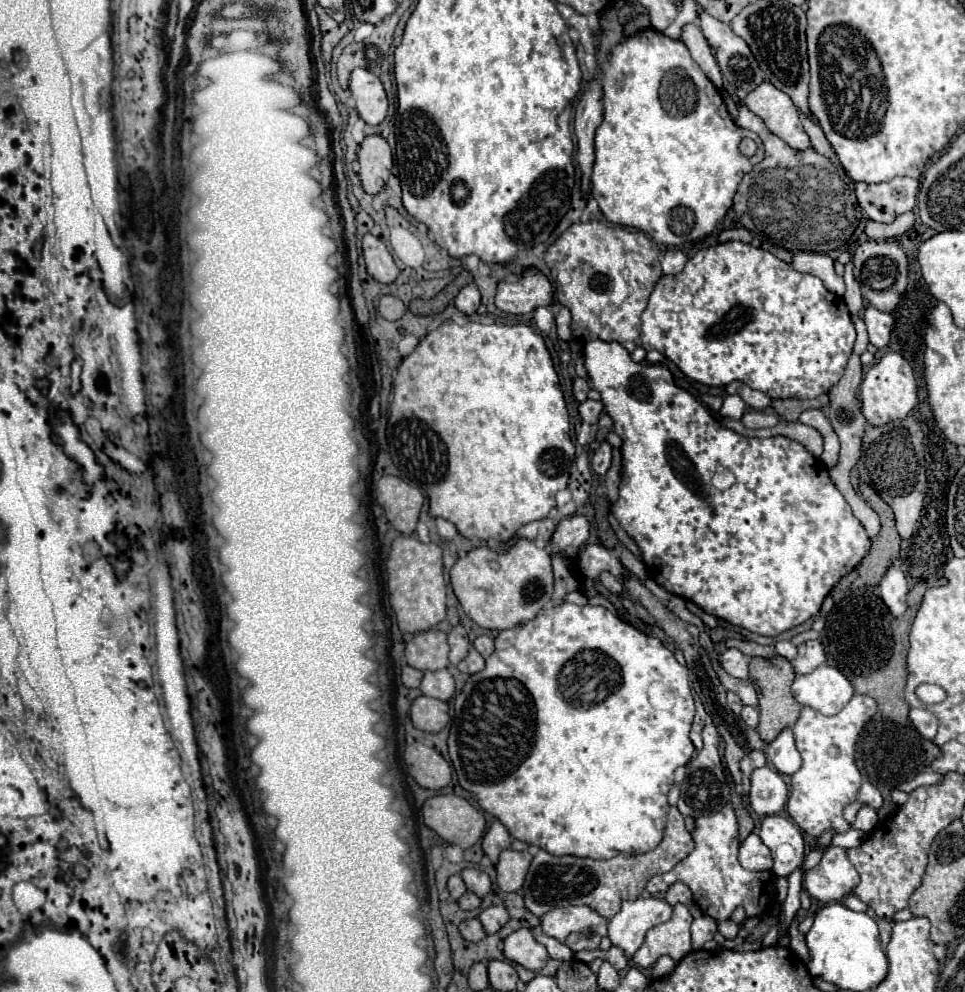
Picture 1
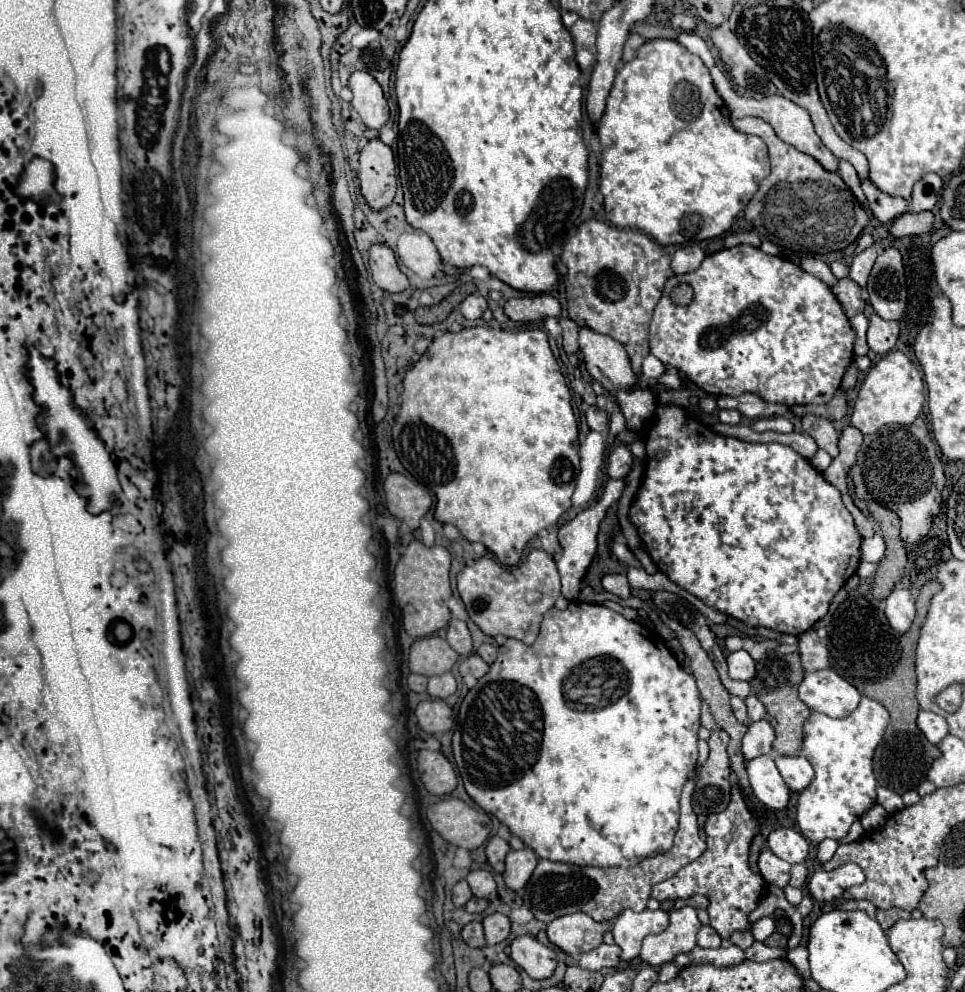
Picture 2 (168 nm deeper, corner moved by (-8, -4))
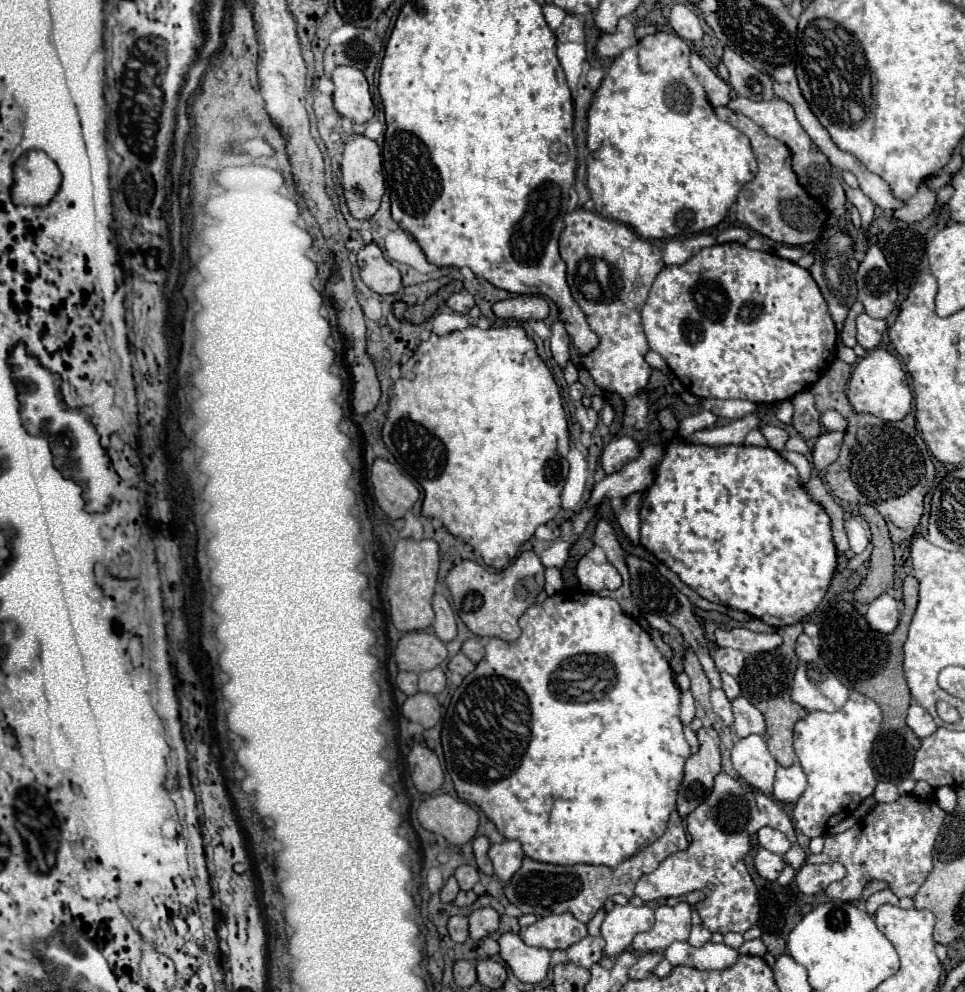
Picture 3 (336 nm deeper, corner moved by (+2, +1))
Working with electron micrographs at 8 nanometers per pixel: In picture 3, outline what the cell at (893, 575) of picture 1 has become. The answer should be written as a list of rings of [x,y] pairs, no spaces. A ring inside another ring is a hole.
[[[883,594],[877,600],[873,600],[867,608],[865,620],[871,630],[877,630],[881,634],[891,634],[899,620],[899,608],[893,596]]]

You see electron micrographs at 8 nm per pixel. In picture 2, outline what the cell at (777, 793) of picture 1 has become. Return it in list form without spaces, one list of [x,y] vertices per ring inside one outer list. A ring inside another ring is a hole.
[[[761,755],[745,763],[747,775],[751,781],[751,789],[757,797],[757,801],[769,809],[769,811],[781,811],[789,803],[789,787],[783,781],[781,773],[775,767],[775,761],[771,755]]]

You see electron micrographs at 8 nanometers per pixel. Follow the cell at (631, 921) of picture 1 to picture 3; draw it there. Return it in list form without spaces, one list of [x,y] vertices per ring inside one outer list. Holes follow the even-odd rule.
[[[633,904],[615,906],[601,924],[601,936],[605,938],[603,952],[617,956],[631,946],[631,940],[639,932],[647,932],[653,926],[653,910],[649,906],[635,908]]]

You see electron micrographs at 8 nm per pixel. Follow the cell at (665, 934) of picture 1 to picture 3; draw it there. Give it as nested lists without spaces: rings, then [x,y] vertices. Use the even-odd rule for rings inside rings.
[[[679,902],[677,906],[659,906],[655,910],[655,924],[649,932],[633,938],[635,952],[663,952],[677,940],[687,940],[691,932],[691,906]]]

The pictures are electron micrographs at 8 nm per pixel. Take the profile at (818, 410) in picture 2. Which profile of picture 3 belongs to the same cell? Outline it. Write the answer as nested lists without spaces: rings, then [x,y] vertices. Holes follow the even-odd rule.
[[[835,360],[827,372],[811,386],[817,410],[839,410],[847,418],[847,430],[841,444],[839,458],[825,470],[823,480],[827,482],[833,496],[873,506],[887,522],[893,542],[901,542],[913,536],[919,518],[923,514],[925,494],[935,480],[935,466],[925,446],[925,440],[915,428],[913,414],[907,414],[901,422],[885,422],[871,414],[859,414],[851,408],[843,388],[851,376],[851,366],[843,360]]]

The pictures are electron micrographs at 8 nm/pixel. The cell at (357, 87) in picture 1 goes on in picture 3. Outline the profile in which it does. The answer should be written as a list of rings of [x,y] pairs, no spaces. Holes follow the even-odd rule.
[[[337,66],[333,70],[333,106],[335,110],[349,118],[353,124],[365,124],[373,118],[375,106],[371,100],[367,80],[363,72],[355,66]]]

